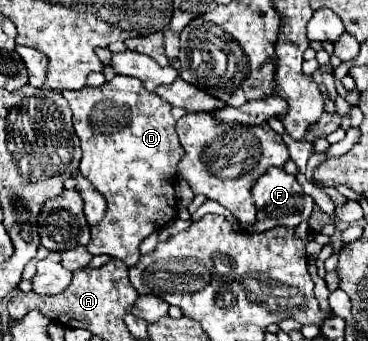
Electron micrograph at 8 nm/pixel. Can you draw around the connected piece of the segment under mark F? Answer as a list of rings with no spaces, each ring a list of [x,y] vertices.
[[[271,168],[259,182],[253,186],[253,198],[257,206],[257,224],[255,230],[271,230],[275,226],[289,226],[295,228],[311,216],[313,198],[307,196],[293,174],[287,174],[283,168]]]

